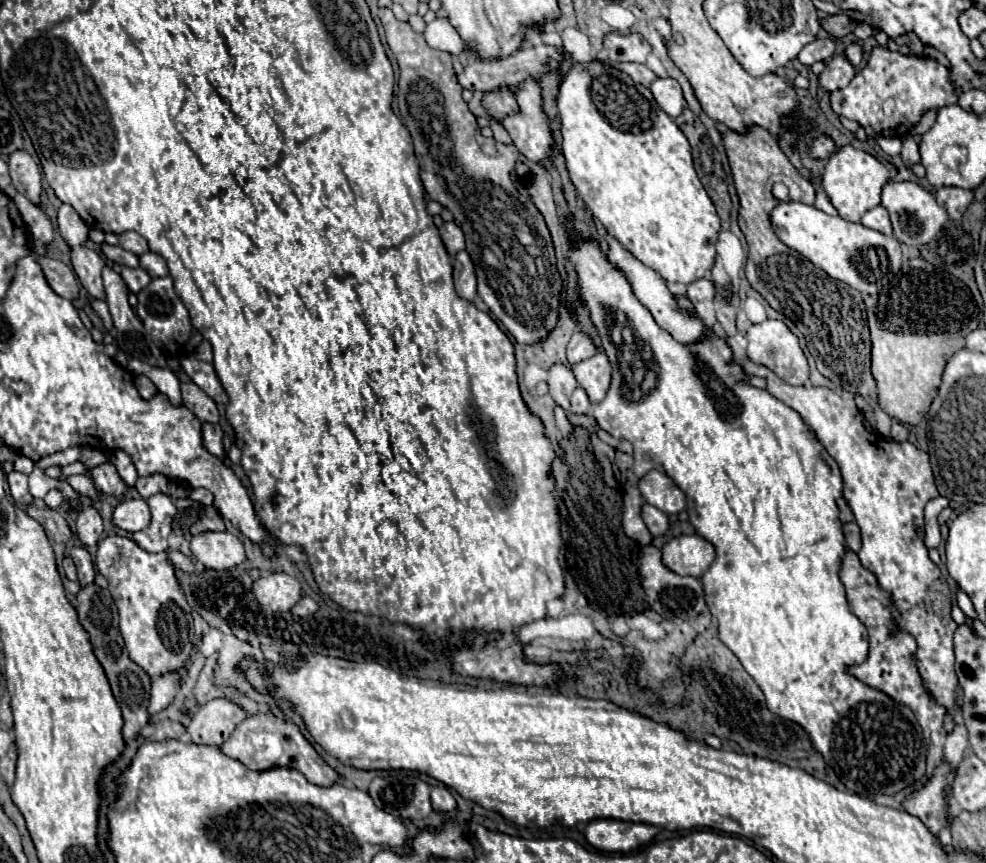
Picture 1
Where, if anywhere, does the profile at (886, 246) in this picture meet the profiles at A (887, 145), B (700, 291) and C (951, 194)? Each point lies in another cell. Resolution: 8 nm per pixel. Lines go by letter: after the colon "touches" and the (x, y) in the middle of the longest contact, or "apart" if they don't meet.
A: apart
B: apart
C: apart

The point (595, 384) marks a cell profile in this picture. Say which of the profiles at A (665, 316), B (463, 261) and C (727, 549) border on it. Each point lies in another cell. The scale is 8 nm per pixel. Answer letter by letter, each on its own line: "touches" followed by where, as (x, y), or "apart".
A: apart
B: apart
C: touches (610, 377)

